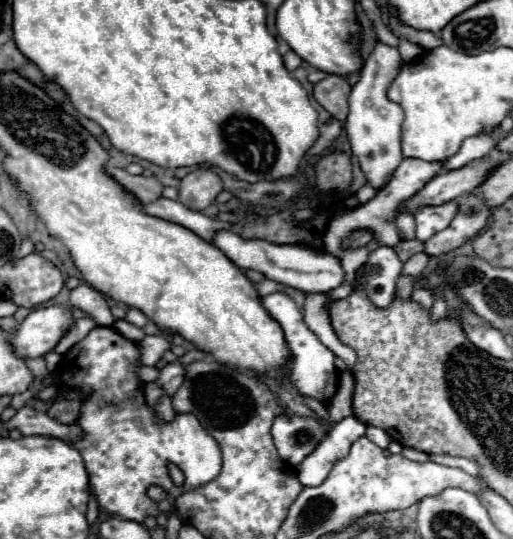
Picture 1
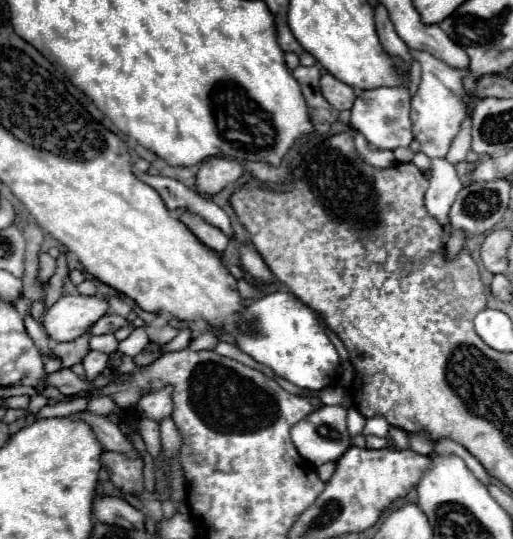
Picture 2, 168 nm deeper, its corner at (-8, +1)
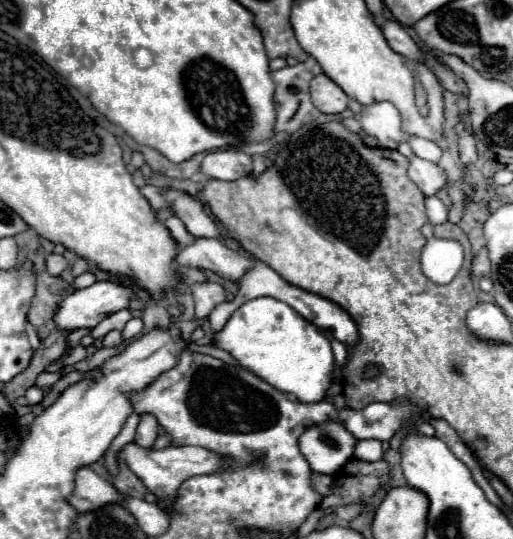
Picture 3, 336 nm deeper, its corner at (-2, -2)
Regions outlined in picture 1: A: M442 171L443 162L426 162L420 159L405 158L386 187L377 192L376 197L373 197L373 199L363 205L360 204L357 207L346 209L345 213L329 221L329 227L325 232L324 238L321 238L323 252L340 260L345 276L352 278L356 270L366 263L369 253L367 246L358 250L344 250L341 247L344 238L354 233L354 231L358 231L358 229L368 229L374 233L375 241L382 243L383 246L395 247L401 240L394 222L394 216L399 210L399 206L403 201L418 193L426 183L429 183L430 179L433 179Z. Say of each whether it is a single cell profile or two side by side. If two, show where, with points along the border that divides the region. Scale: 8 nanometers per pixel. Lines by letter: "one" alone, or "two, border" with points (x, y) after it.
A: one

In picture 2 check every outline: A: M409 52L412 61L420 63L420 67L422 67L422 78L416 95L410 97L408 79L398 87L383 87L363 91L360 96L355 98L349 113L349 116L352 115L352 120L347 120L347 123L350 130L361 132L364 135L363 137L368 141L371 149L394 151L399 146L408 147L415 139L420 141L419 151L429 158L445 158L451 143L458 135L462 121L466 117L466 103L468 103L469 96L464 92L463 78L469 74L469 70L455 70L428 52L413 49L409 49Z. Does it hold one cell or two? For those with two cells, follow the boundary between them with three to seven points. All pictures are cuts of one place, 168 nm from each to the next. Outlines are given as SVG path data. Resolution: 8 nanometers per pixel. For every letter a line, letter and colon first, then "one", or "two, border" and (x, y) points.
A: two, border (411, 97), (409, 117), (414, 138)

